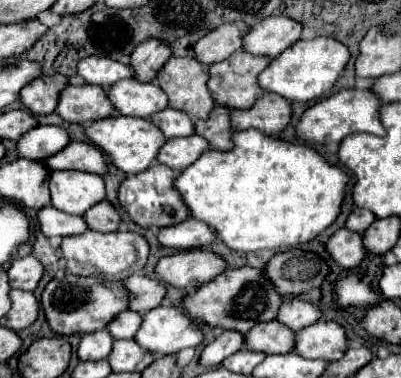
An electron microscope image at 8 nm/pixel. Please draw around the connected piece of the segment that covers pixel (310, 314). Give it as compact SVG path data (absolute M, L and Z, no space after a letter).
M284 299L278 315L276 315L276 321L280 321L282 325L286 325L290 331L300 331L312 323L316 323L320 319L320 309L306 303L306 301L300 301L300 299Z

